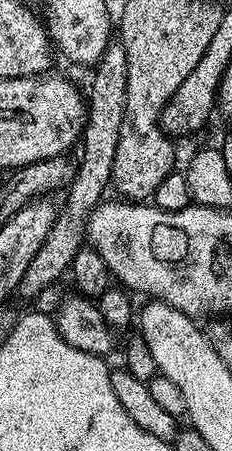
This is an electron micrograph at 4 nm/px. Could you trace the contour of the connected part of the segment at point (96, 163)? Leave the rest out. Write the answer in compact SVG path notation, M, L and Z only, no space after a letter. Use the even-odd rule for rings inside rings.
M118 41L109 42L108 47L104 50L103 56L99 59L98 63L93 68L94 77L92 79L92 85L90 87L90 93L88 92L88 100L86 103L86 122L82 132L82 161L77 164L76 177L67 188L66 201L62 203L62 208L57 212L56 223L53 225L42 244L39 251L30 261L30 265L25 271L25 275L20 279L20 283L16 290L17 296L21 296L24 299L32 299L42 294L50 285L54 284L63 274L67 274L67 271L71 268L74 255L78 253L78 249L85 244L86 241L86 229L87 221L90 213L100 202L103 202L105 198L104 191L109 188L111 169L114 161L114 155L116 147L118 145L118 137L120 131L120 125L122 125L123 109L125 105L125 93L126 93L126 77L127 77L127 65L126 65L126 53L122 47L122 44Z

